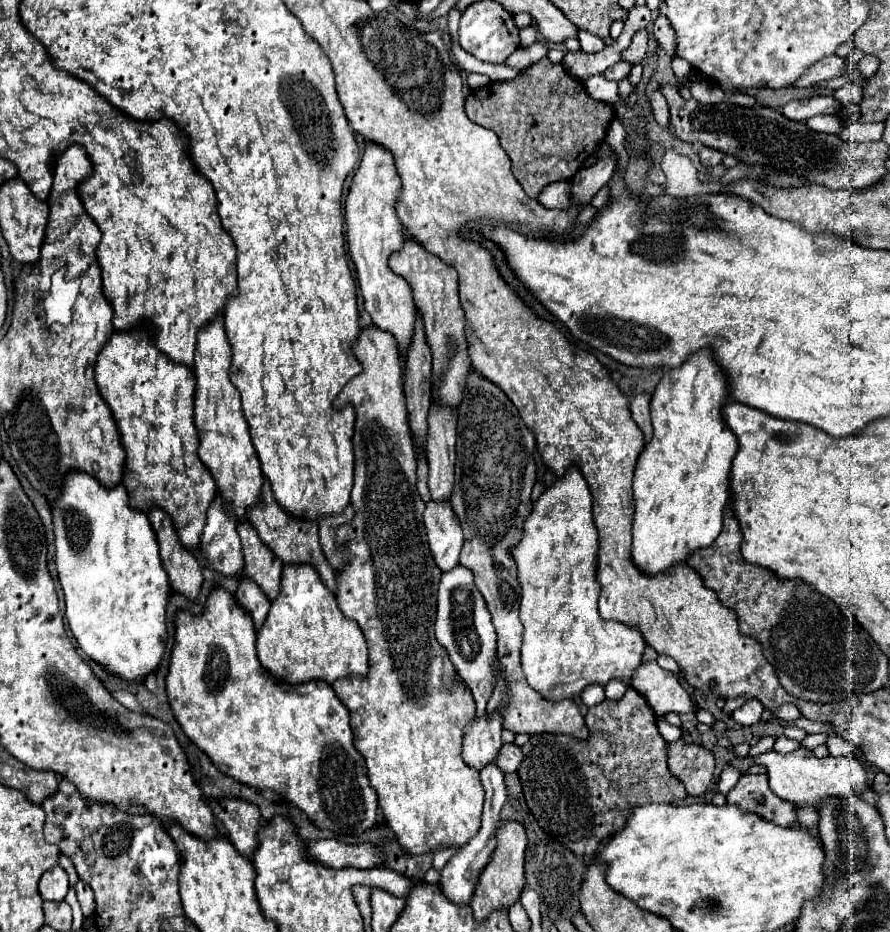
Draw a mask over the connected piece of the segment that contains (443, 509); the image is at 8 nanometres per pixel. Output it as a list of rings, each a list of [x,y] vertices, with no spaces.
[[[427,503],[425,529],[437,567],[445,573],[459,565],[463,533],[449,503]]]

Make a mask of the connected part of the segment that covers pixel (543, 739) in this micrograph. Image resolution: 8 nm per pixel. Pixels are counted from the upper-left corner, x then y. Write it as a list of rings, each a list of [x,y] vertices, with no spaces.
[[[633,687],[627,689],[621,701],[603,701],[587,713],[589,739],[577,741],[565,735],[533,735],[523,747],[523,765],[519,779],[525,801],[537,819],[539,827],[557,837],[575,855],[591,857],[605,839],[621,831],[629,813],[639,805],[677,803],[687,797],[685,787],[667,769],[667,741],[657,729],[657,717],[645,697]]]

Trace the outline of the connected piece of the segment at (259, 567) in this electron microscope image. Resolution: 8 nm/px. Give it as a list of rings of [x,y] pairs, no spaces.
[[[239,523],[237,531],[243,545],[247,577],[251,577],[261,587],[269,601],[273,601],[281,591],[281,559],[277,559],[273,551],[269,551],[269,547],[259,539],[251,523]]]

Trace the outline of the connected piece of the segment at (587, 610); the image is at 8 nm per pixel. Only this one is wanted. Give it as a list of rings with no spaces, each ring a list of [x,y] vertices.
[[[571,467],[569,475],[565,475],[565,479],[557,479],[535,503],[531,515],[527,517],[527,521],[523,523],[523,539],[519,541],[517,547],[511,549],[513,559],[517,563],[517,581],[521,585],[521,621],[525,627],[525,635],[523,635],[523,647],[521,647],[521,663],[523,663],[523,671],[525,677],[529,681],[529,685],[539,691],[545,699],[549,701],[561,701],[561,699],[575,699],[575,695],[581,695],[581,691],[589,685],[607,685],[611,679],[621,679],[627,681],[631,685],[633,675],[637,671],[637,667],[641,665],[643,659],[643,651],[645,651],[645,641],[641,639],[641,633],[633,627],[625,627],[623,623],[613,623],[613,621],[605,621],[599,617],[597,613],[597,599],[599,599],[599,583],[595,579],[595,563],[597,563],[597,529],[593,523],[593,515],[591,515],[591,493],[589,487],[583,479],[583,475]]]

